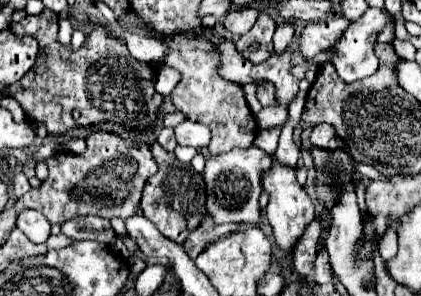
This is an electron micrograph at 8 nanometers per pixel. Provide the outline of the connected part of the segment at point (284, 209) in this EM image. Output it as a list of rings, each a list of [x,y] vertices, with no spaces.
[[[271,154],[271,160],[273,160],[271,168],[267,170],[267,174],[263,174],[263,180],[261,180],[263,190],[269,194],[269,204],[265,208],[267,210],[267,220],[273,226],[273,234],[275,234],[277,244],[283,250],[291,252],[291,248],[297,242],[297,238],[301,236],[303,228],[315,218],[315,214],[313,214],[313,200],[309,198],[305,188],[297,182],[295,168],[281,164],[275,154]]]

